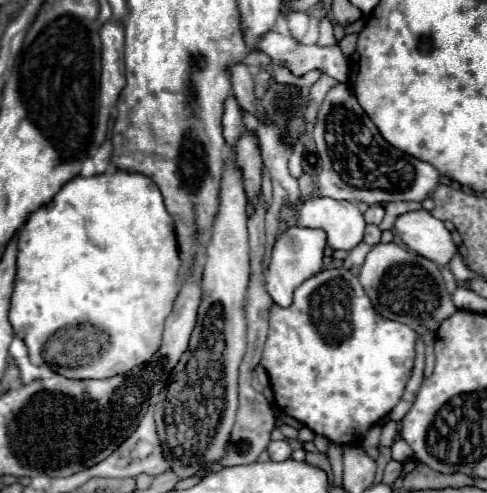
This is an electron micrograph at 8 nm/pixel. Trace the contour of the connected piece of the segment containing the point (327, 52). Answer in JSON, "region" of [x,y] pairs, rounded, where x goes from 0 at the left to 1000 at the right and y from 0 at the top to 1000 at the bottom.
{"region":[[[561,61],[556,69],[536,73],[524,97],[540,101],[565,126],[585,126],[606,154],[622,154],[634,142],[659,142],[692,166],[713,166],[713,118],[692,89],[667,97],[630,93]]]}

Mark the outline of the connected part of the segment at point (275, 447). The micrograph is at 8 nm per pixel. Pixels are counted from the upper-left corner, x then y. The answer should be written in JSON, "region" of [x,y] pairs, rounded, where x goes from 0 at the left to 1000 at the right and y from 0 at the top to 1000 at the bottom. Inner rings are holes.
{"region":[[[589,892],[556,897],[556,901],[548,905],[548,917],[552,917],[552,929],[556,929],[561,937],[581,937],[581,933],[589,933],[589,929],[598,925],[598,905],[593,905]]]}

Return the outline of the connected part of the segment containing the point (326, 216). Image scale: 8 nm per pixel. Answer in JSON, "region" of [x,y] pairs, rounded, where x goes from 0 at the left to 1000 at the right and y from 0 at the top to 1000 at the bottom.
{"region":[[[651,402],[618,418],[614,458],[663,467],[671,475],[671,499],[684,507],[721,507],[745,487],[754,454],[733,414]]]}

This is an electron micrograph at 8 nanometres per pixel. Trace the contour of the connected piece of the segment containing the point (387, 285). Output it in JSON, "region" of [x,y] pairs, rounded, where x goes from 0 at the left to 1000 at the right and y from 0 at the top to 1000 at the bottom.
{"region":[[[811,491],[770,495],[766,507],[749,523],[737,564],[770,629],[795,649],[811,649],[811,653],[840,657],[840,661],[864,657],[881,673],[897,673],[901,657],[938,633],[926,609],[926,596],[914,584],[906,548],[877,523]]]}

